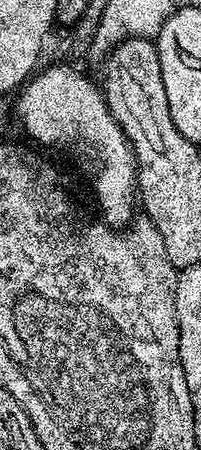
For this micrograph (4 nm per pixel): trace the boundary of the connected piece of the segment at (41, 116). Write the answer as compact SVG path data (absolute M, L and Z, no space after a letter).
M51 66L42 70L17 94L17 118L19 116L23 121L24 132L32 138L32 143L68 150L81 165L88 166L99 204L107 213L131 211L137 204L135 154L123 135L123 129L109 112L104 91L100 87L98 90L81 71L71 66Z

